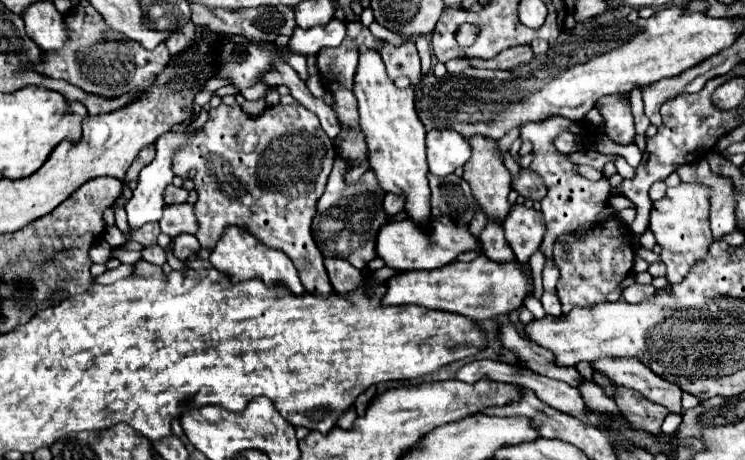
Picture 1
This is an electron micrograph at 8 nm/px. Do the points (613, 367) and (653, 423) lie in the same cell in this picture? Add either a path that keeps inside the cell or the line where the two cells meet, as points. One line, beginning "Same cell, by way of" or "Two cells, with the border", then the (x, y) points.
Two cells, with the border (594, 372), (599, 371), (601, 374), (606, 374), (610, 379), (613, 379), (615, 384), (637, 390), (646, 399), (667, 407), (670, 413)

